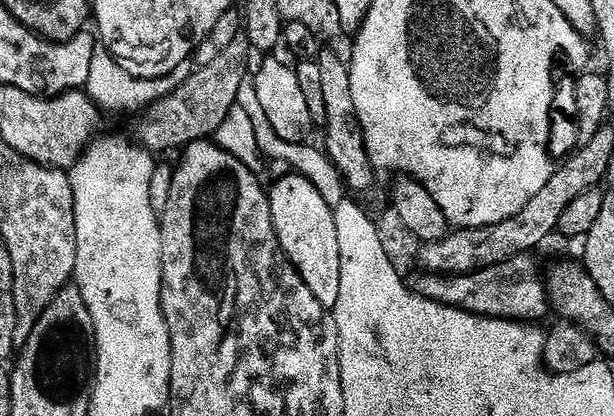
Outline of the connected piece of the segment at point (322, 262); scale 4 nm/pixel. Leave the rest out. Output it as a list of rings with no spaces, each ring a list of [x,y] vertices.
[[[287,174],[269,187],[271,220],[279,238],[279,249],[295,266],[305,285],[309,285],[313,297],[321,301],[324,309],[332,309],[337,305],[341,284],[340,246],[333,210],[305,176]]]

